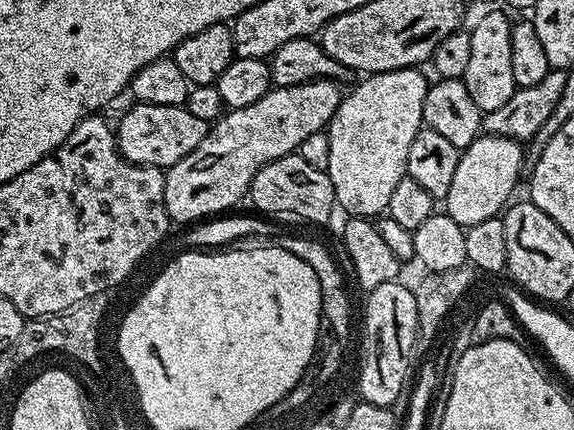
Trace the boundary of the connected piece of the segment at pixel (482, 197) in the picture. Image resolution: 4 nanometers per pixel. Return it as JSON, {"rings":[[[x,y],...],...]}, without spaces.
{"rings":[[[478,136],[467,149],[461,150],[456,176],[452,178],[452,187],[448,187],[448,195],[444,198],[444,212],[463,227],[499,216],[515,196],[514,188],[522,169],[524,173],[524,149],[519,142],[502,136]]]}

